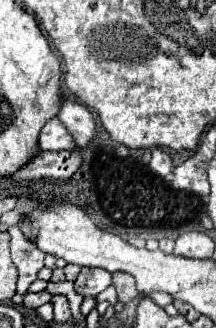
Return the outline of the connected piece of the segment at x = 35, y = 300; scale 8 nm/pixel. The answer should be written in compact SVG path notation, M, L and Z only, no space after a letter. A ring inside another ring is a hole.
M41 291L41 293L29 293L29 295L25 295L25 301L23 301L23 305L25 307L29 307L29 309L37 309L39 305L43 305L43 303L49 303L51 301L51 293L47 293L47 291Z

